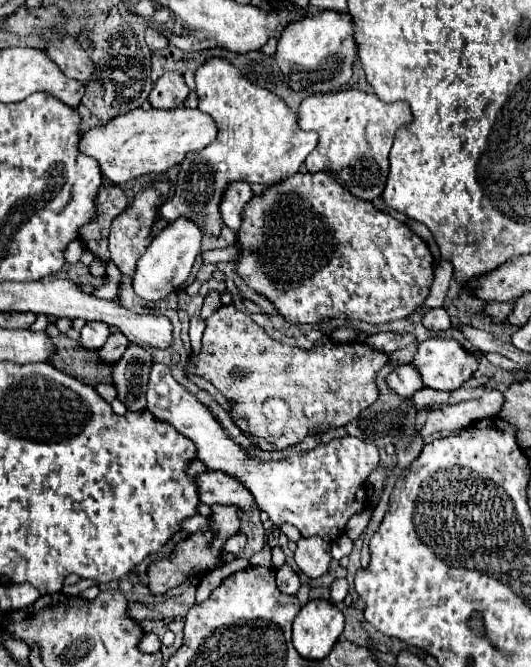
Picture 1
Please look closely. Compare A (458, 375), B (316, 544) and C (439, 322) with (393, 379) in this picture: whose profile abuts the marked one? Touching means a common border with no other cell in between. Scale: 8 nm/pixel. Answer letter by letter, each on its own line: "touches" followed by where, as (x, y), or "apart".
A: touches (418, 374)
B: apart
C: apart

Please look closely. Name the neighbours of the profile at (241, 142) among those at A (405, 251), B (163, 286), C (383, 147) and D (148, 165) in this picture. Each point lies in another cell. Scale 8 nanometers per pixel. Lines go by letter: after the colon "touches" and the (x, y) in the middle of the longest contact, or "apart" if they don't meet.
A: touches (282, 180)
B: touches (188, 220)
C: touches (309, 131)
D: touches (209, 142)

